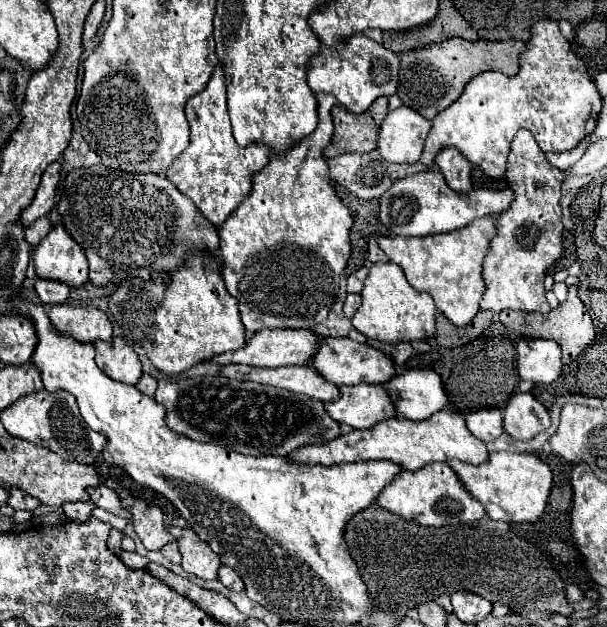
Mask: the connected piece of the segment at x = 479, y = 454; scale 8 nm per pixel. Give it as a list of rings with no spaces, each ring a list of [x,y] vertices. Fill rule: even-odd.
[[[444,408],[436,412],[432,418],[426,418],[420,422],[414,422],[408,418],[390,418],[390,420],[378,422],[368,430],[352,430],[348,434],[340,434],[330,442],[304,444],[294,452],[290,452],[288,458],[298,464],[306,462],[306,464],[322,464],[322,466],[358,462],[358,460],[390,460],[390,462],[398,462],[398,466],[402,468],[418,470],[426,464],[448,462],[452,458],[468,464],[480,464],[480,462],[486,462],[488,450],[478,438],[470,434],[460,414]]]

